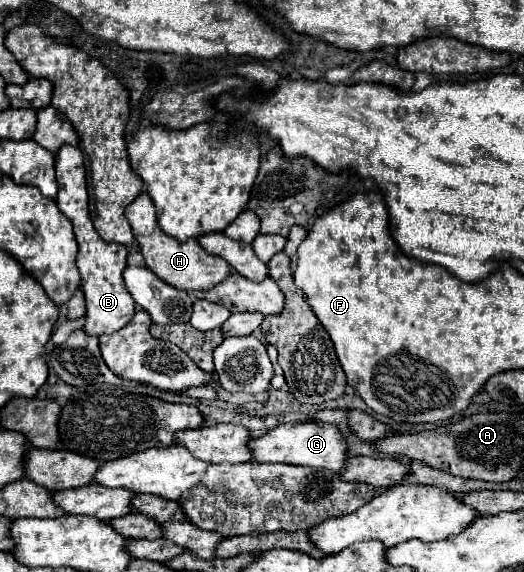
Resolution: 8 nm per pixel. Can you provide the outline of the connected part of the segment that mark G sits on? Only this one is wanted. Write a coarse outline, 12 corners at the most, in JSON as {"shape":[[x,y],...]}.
{"shape":[[285,423],[251,439],[257,463],[345,467],[329,423]]}

